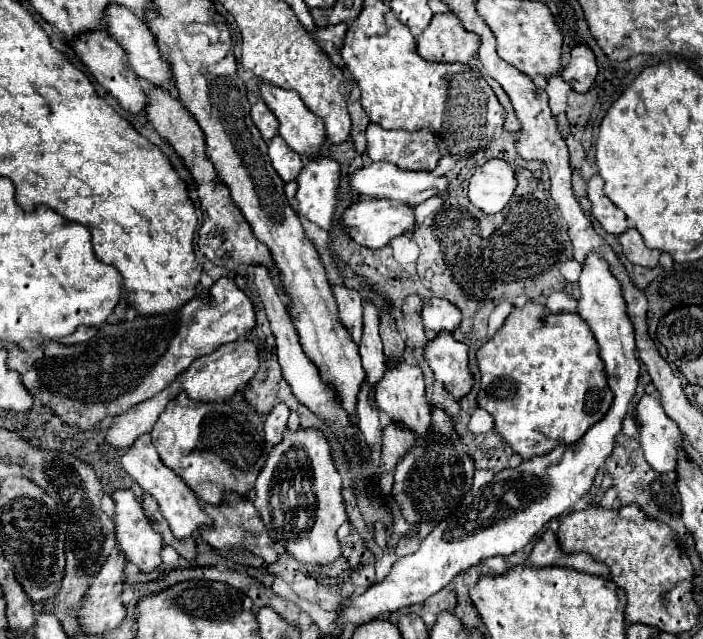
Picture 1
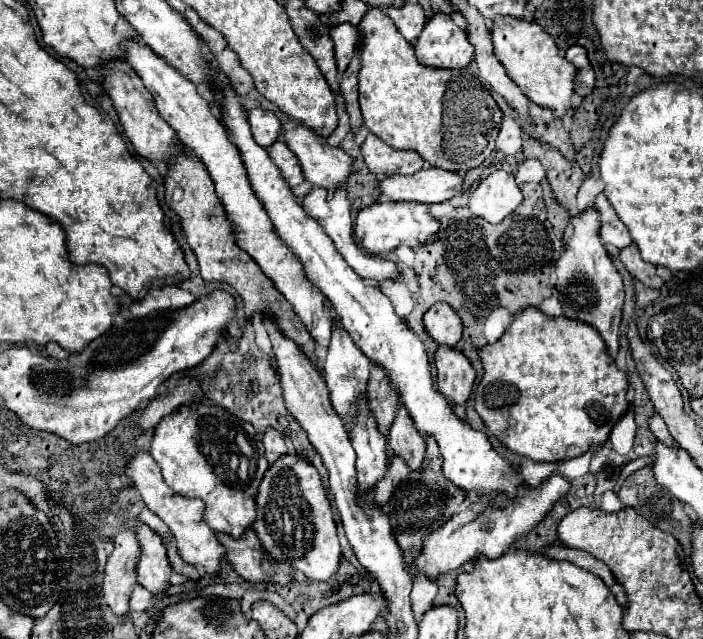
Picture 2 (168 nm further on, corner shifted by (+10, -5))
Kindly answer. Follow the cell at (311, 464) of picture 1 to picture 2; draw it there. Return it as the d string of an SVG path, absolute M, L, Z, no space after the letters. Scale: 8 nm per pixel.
M268 429L262 437L262 443L266 447L266 459L272 467L266 471L258 489L258 517L254 531L264 549L276 561L292 565L312 581L328 581L338 573L340 567L340 543L322 479L306 457L286 455L288 449L282 433L276 429Z

